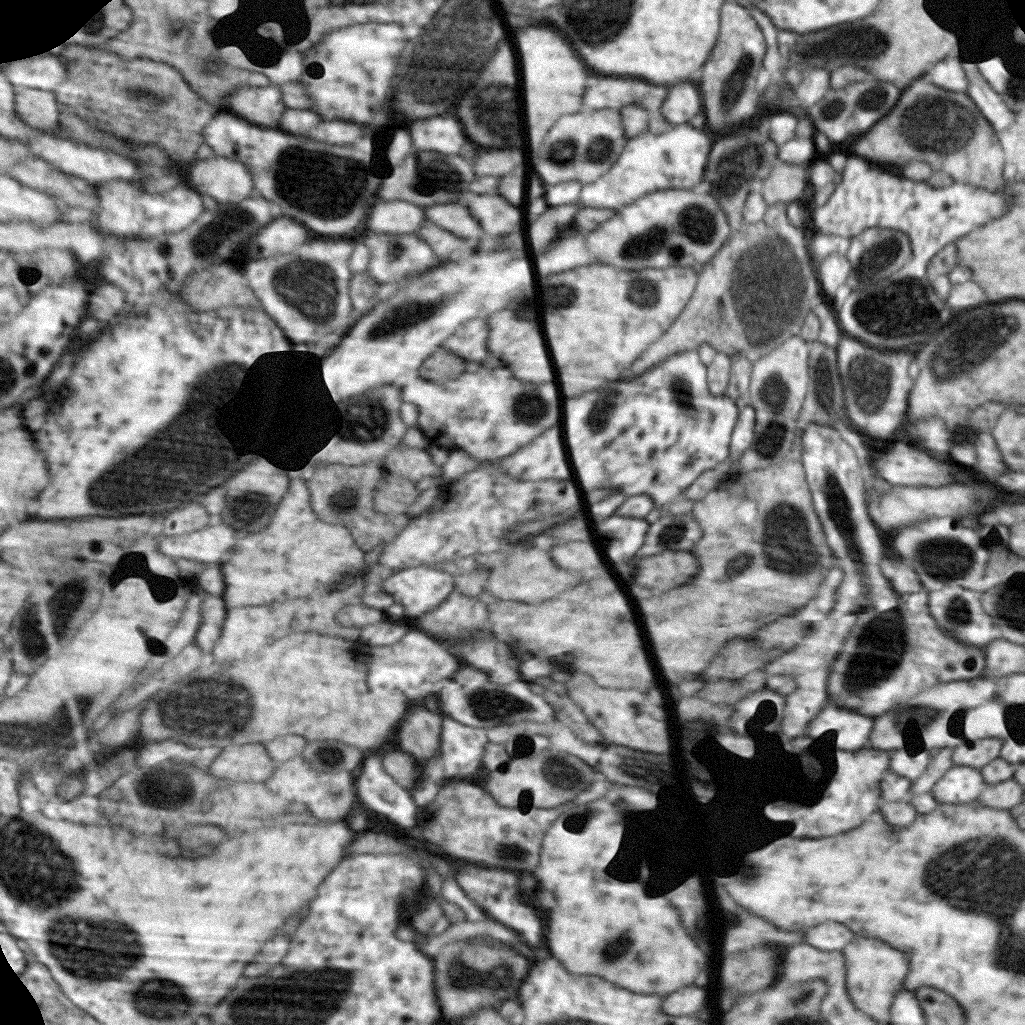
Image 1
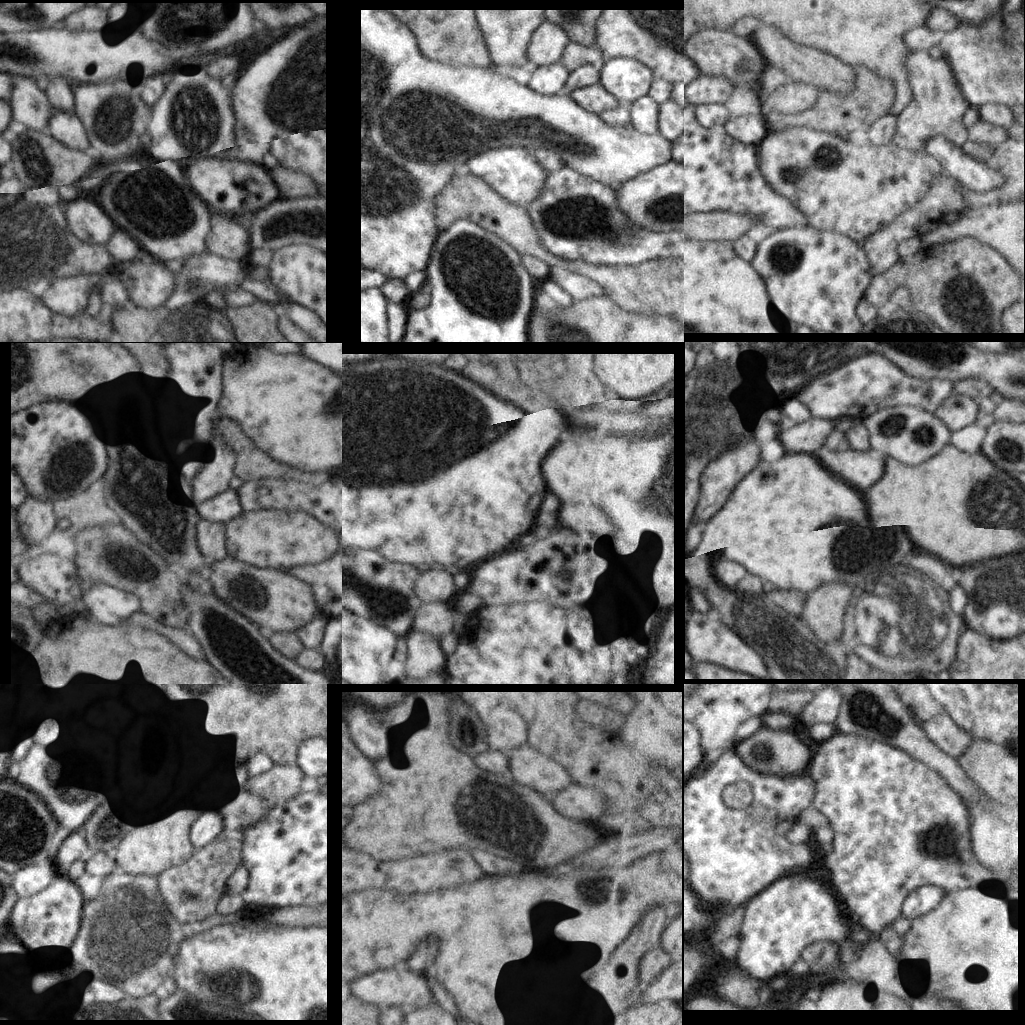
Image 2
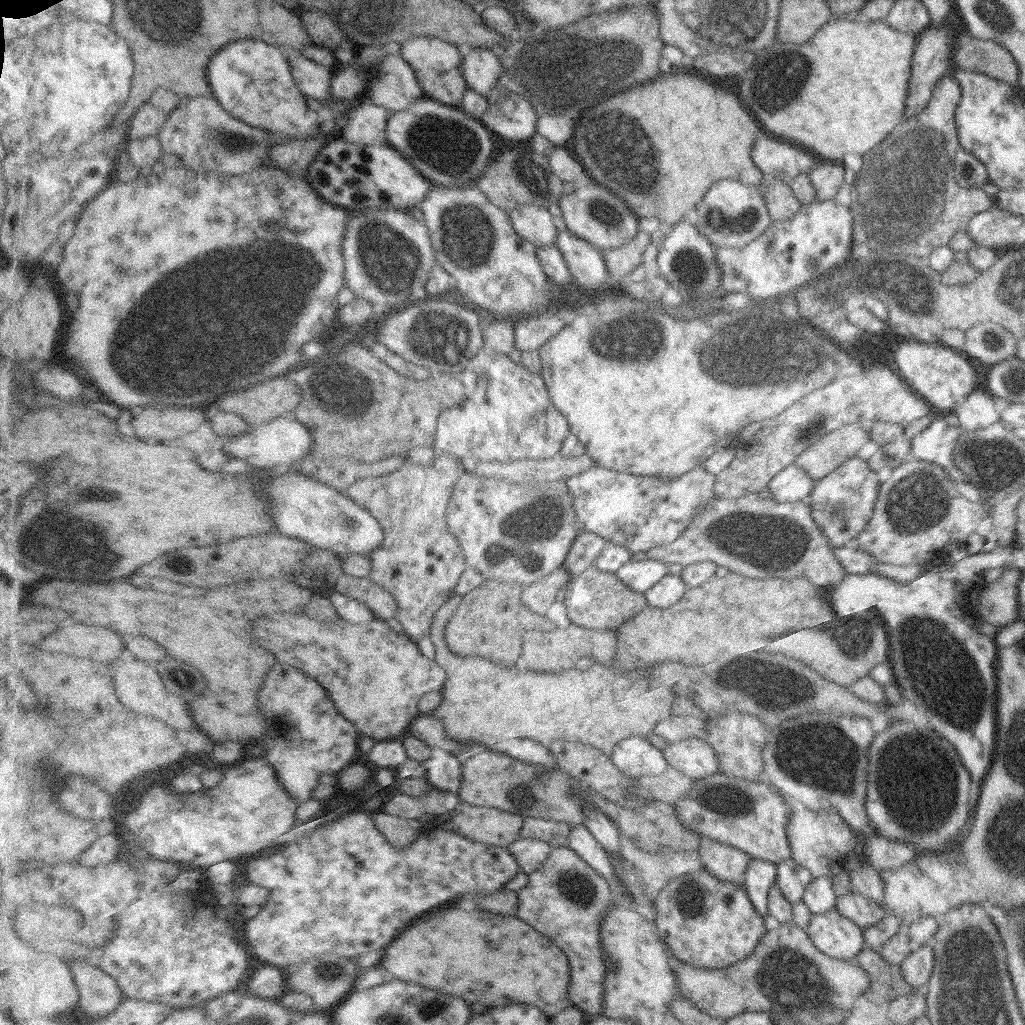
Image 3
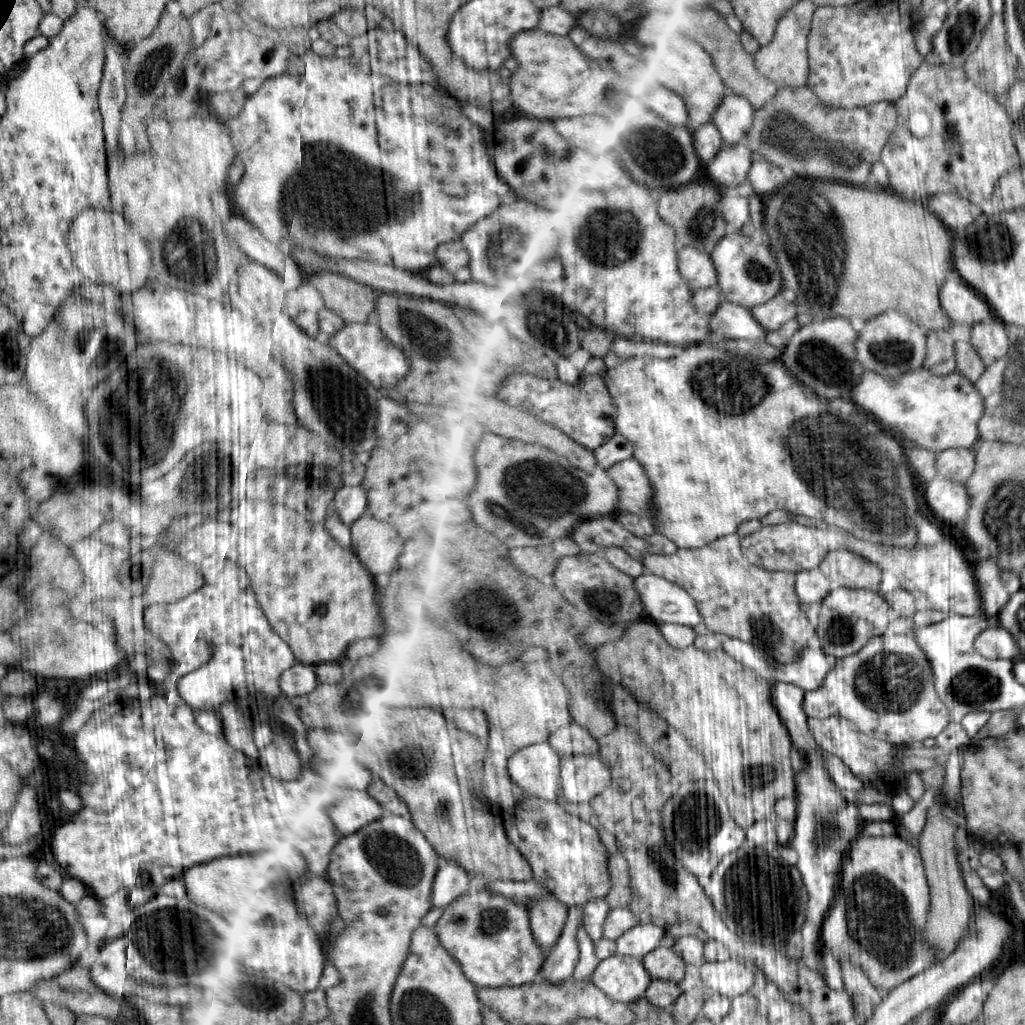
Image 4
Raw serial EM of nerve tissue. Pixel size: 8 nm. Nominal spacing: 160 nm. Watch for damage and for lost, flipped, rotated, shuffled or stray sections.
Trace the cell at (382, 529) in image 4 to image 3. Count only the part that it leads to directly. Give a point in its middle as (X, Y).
(383, 604)

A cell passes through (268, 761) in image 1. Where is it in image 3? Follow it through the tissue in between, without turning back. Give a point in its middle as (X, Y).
(103, 645)

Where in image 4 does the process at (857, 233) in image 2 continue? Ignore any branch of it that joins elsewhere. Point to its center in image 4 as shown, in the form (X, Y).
(529, 495)

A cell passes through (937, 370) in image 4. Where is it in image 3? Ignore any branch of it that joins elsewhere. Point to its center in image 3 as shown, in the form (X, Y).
(782, 205)

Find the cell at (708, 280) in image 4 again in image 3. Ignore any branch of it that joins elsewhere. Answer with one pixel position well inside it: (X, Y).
(537, 226)

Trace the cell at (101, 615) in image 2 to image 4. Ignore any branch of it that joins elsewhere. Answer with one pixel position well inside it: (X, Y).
(537, 769)

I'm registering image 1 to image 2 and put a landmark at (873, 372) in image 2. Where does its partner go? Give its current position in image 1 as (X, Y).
(677, 182)

